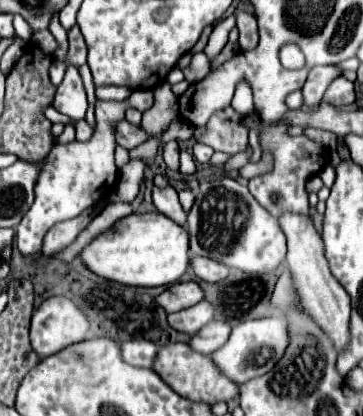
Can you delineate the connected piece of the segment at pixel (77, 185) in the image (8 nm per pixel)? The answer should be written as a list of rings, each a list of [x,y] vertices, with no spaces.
[[[132,91],[132,95],[122,103],[96,101],[96,129],[94,129],[94,135],[90,137],[90,141],[84,141],[84,143],[72,141],[68,145],[60,145],[60,143],[52,145],[50,153],[44,159],[40,177],[36,181],[34,205],[30,207],[30,211],[24,215],[24,219],[18,225],[16,245],[24,255],[40,251],[42,239],[52,225],[80,215],[86,207],[90,207],[110,195],[110,191],[118,179],[118,167],[114,165],[116,121],[124,119],[126,109],[134,107],[144,113],[146,109],[152,107],[152,103],[154,103],[152,91]]]

